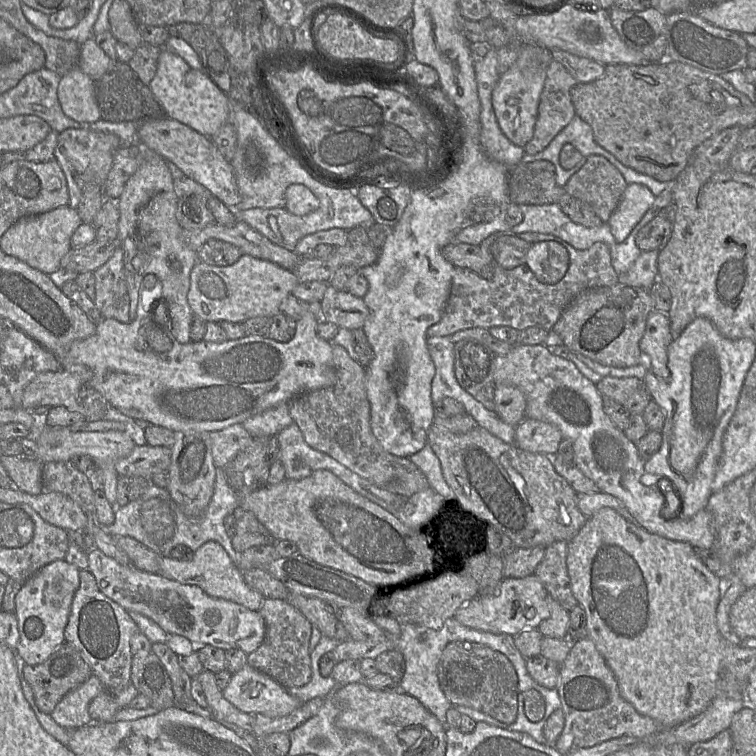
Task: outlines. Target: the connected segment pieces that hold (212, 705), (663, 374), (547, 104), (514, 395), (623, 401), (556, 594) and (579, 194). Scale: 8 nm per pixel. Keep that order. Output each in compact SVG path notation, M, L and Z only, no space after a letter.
M203 670L196 678L202 685L208 707L215 720L230 722L246 732L253 733L255 716L239 710L224 698L222 691L216 684L214 673Z
M653 310L640 340L640 349L647 355L652 372L665 380L670 377L667 348L674 339L668 313Z
M550 62L540 94L533 137L524 146L526 154L534 155L545 149L576 115L571 88L577 83L561 63Z
M504 384L495 385L494 402L494 412L504 423L516 427L526 418L526 398L517 387Z
M605 376L596 384L596 387L602 396L616 401L630 414L643 414L652 400L644 379L636 377Z
M556 541L546 546L543 559L534 574L552 598L563 608L571 611L578 605L578 601L571 589L571 580L566 564L567 553L567 541Z
M590 155L581 169L570 177L564 190L587 203L602 222L607 223L627 185L620 171L604 156Z

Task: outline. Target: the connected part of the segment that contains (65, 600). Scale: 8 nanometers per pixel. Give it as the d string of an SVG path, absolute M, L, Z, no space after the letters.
M65 559L56 560L42 567L22 584L15 596L15 614L19 632L15 652L21 665L43 663L65 641L64 631L72 600L79 588L79 571L77 566Z

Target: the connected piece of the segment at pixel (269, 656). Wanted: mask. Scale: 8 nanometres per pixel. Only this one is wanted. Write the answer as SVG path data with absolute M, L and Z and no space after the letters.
M264 600L258 610L265 622L265 636L260 647L248 654L247 664L276 680L285 688L306 685L312 676L309 644L312 624L287 600Z

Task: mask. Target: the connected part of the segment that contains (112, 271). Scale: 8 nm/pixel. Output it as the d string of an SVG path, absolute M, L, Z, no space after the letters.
M121 247L94 272L94 303L103 318L113 318L122 323L130 320L130 297L124 275L124 254Z

